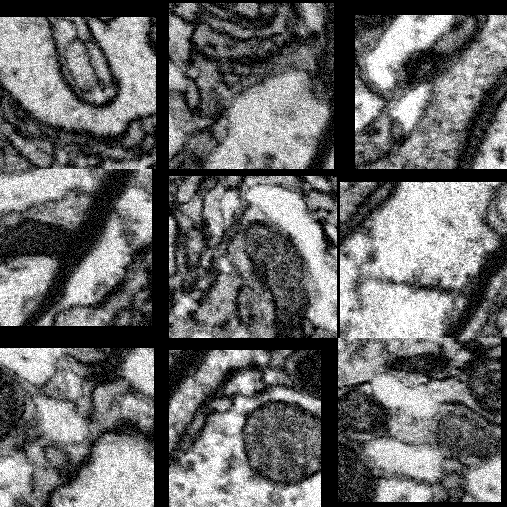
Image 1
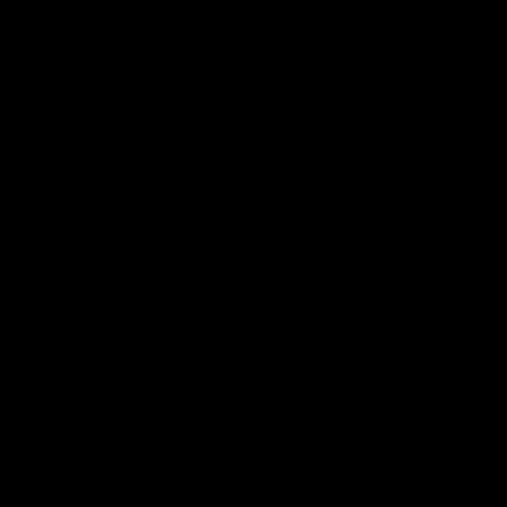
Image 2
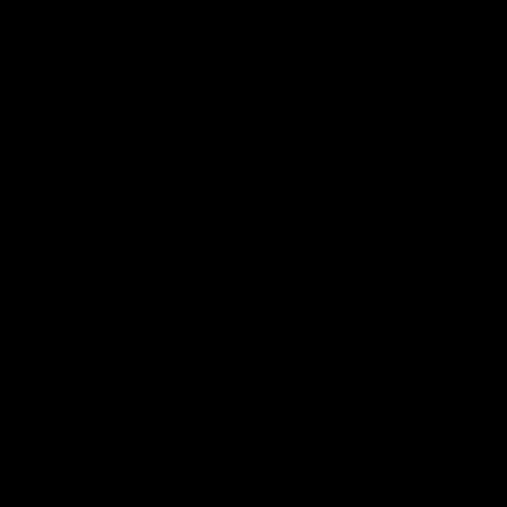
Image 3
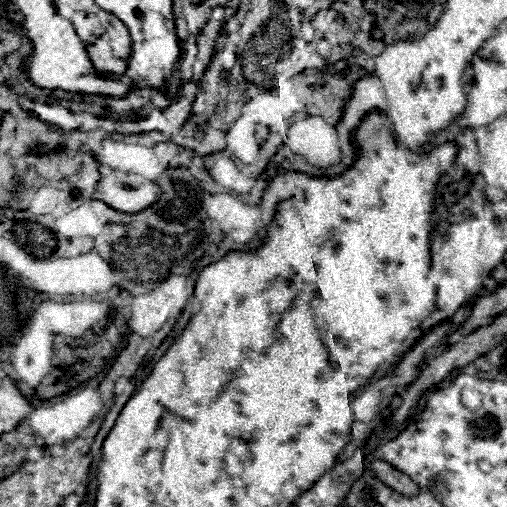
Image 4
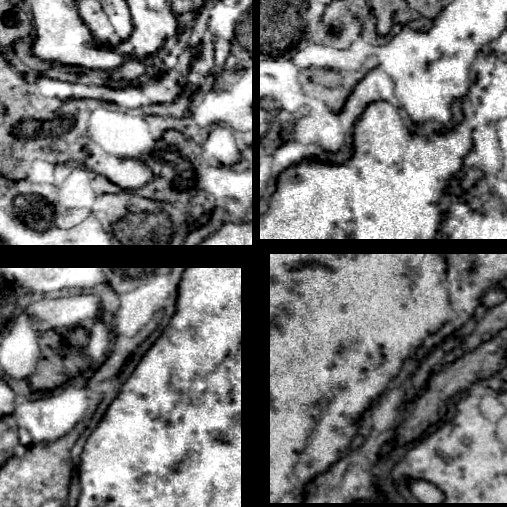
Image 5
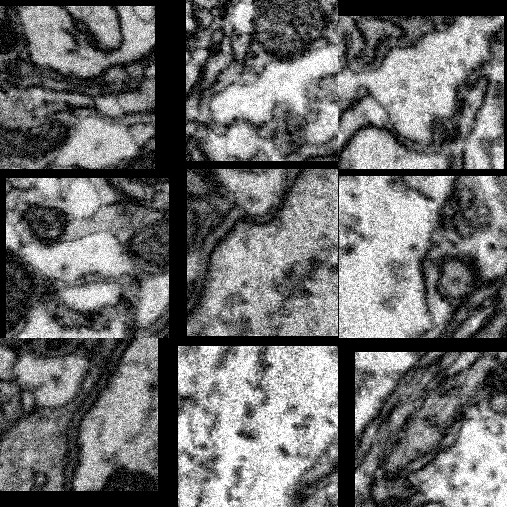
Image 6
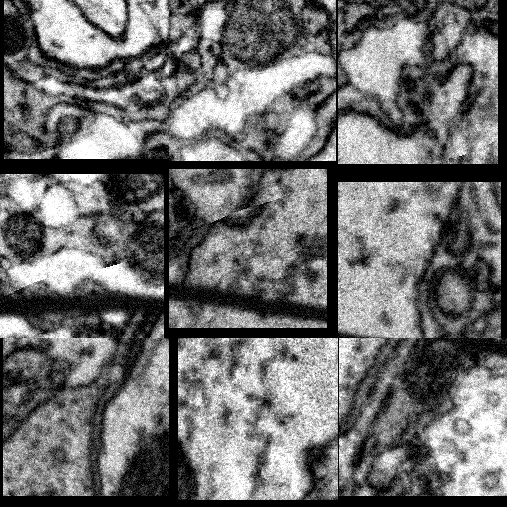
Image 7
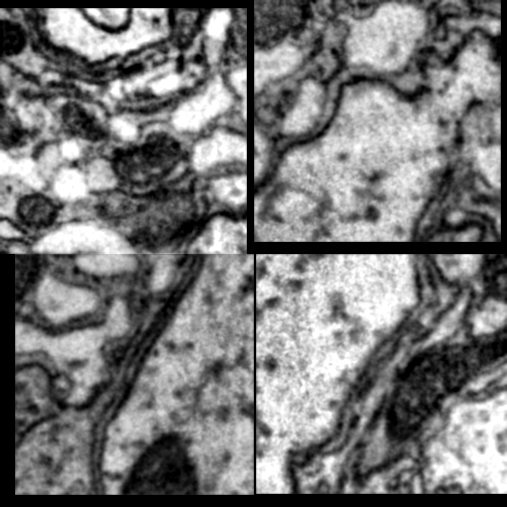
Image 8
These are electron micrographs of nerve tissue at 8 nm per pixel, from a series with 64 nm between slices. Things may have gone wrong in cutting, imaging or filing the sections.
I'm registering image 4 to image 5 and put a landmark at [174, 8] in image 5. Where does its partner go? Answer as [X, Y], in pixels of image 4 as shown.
[179, 29]

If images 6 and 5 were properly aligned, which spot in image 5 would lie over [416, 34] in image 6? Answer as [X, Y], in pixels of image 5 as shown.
[425, 3]

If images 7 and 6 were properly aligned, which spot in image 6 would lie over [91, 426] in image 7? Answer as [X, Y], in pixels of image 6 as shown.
[64, 441]

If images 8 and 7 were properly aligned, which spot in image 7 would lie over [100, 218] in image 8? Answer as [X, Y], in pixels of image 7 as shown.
[89, 237]

